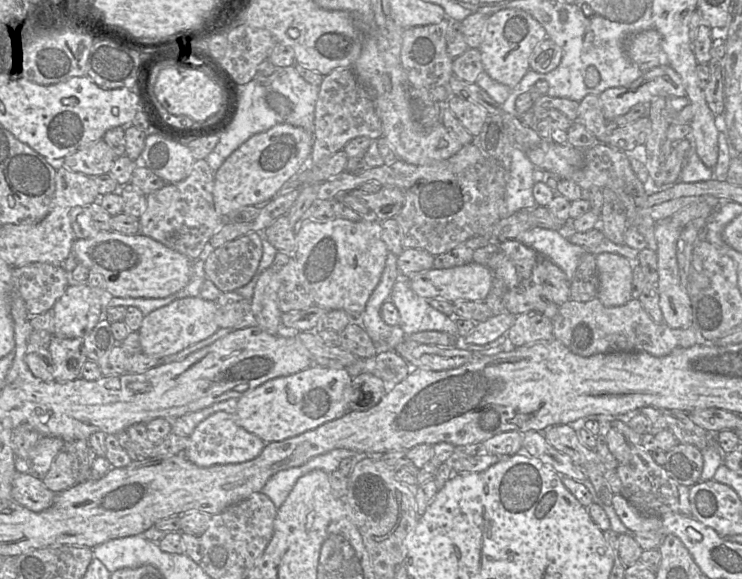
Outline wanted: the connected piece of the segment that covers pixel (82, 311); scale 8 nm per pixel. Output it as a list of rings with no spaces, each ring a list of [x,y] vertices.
[[[85,284],[68,285],[52,308],[54,336],[83,338],[104,318],[103,299]]]

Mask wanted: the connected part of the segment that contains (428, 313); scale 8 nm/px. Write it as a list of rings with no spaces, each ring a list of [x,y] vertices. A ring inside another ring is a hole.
[[[399,278],[391,291],[389,301],[397,308],[400,315],[399,327],[406,335],[422,331],[439,331],[452,335],[458,334],[458,329],[453,317],[449,317],[429,305],[428,300],[417,295],[409,286],[409,279]]]

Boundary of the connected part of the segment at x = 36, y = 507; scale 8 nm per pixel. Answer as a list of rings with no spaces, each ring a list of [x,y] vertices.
[[[16,471],[12,482],[11,499],[17,504],[30,511],[41,512],[52,506],[55,495],[32,473]]]

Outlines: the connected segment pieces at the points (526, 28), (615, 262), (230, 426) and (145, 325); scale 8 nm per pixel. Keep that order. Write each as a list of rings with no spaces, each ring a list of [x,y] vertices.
[[[507,8],[492,13],[478,48],[484,72],[493,80],[514,89],[530,70],[529,58],[535,46],[546,37],[543,26],[522,9]]]
[[[601,253],[596,255],[599,276],[597,299],[606,307],[625,305],[632,299],[634,263],[626,257]]]
[[[216,412],[200,422],[188,437],[189,443],[185,448],[183,455],[192,463],[200,467],[211,467],[215,465],[243,463],[258,457],[263,451],[266,443],[245,430],[236,422],[234,413]]]
[[[197,296],[181,298],[152,311],[144,316],[138,330],[141,352],[155,358],[168,357],[210,337],[220,328],[217,310],[215,301]]]

